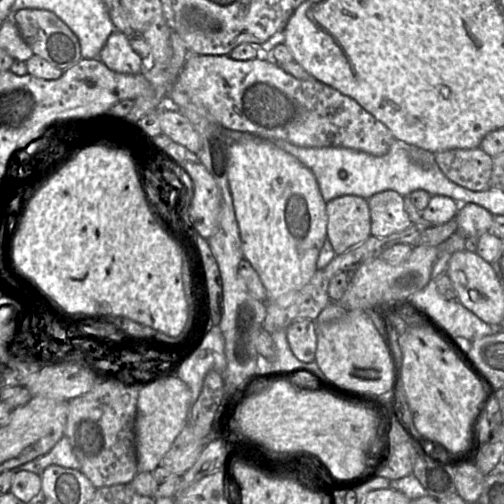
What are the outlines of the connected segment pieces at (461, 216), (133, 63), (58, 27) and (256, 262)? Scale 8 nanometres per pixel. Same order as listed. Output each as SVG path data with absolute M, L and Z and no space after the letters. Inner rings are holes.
M475 203L460 204L454 219L456 232L466 237L480 237L489 232L493 215L484 207Z
M114 30L103 46L99 60L110 70L123 74L142 73L146 68L144 61L131 47L128 37Z
M22 9L15 13L13 20L33 53L54 67L64 72L82 59L78 37L55 13L43 9Z
M253 139L232 144L227 177L243 257L258 273L267 292L267 301L274 301L290 291L299 291L317 270L317 258L326 240L326 203L315 176L297 158L278 148L272 141Z

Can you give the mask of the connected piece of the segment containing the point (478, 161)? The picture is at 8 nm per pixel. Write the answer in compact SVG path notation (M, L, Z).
M481 147L434 153L435 162L452 182L471 191L490 189L493 158Z

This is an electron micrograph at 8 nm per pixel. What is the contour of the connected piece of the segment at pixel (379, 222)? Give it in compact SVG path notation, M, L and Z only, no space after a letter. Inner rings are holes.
M396 191L379 192L367 201L372 236L386 237L411 226L412 222L404 209L404 197Z

